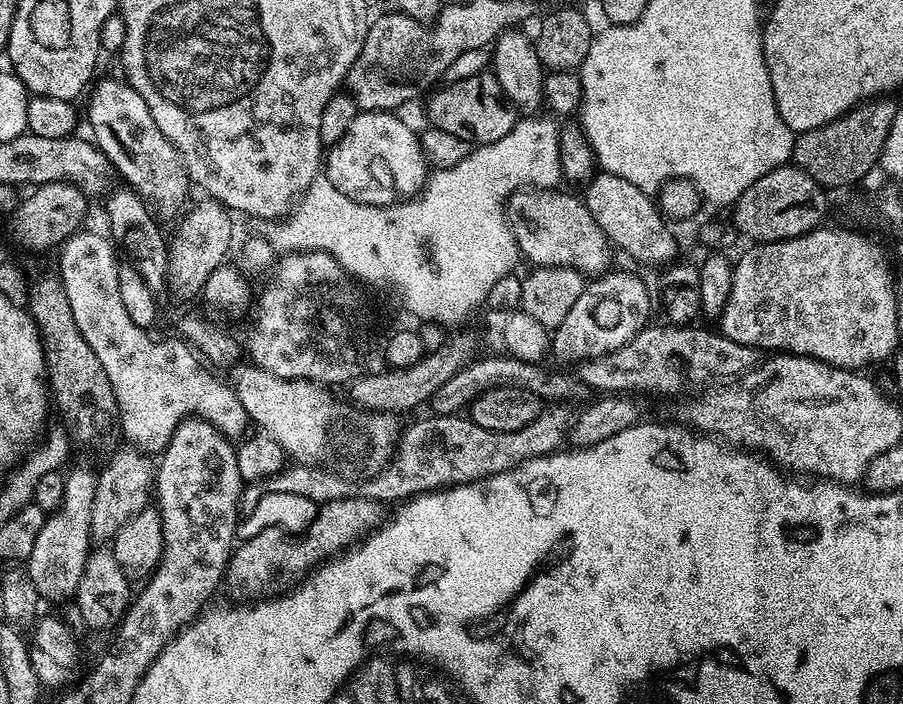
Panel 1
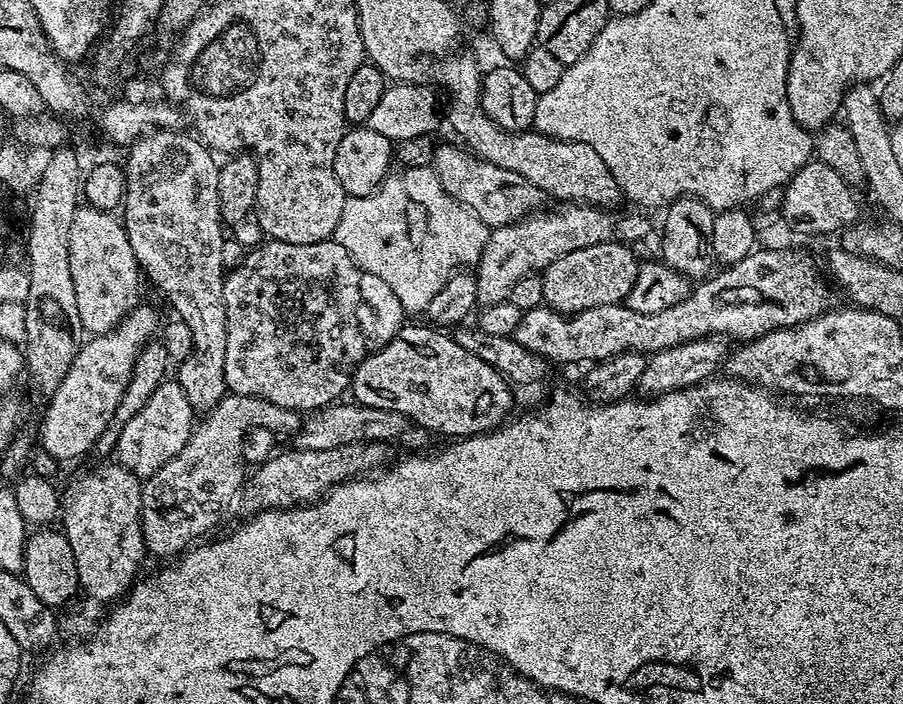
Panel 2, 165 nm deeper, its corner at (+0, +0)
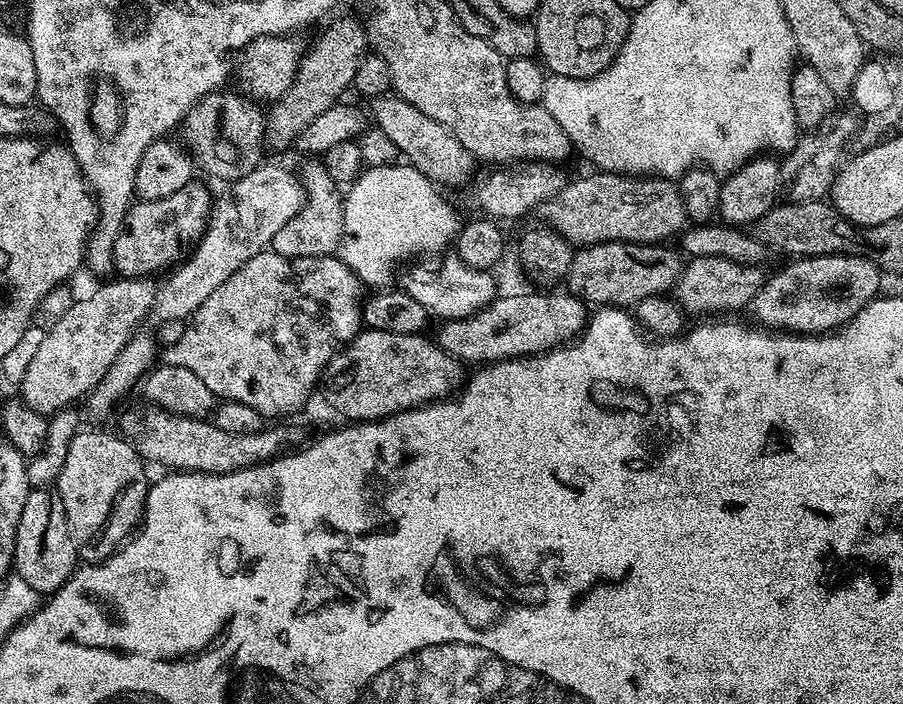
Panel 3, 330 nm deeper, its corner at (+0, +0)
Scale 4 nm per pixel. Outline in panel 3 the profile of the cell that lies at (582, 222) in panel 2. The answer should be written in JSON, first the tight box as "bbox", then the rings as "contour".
{"bbox":[538,170,689,246],"contour":[[[599,170],[591,173],[593,176],[580,176],[577,180],[572,179],[565,183],[564,187],[552,196],[545,200],[538,209],[539,219],[547,224],[550,228],[555,228],[560,235],[568,239],[569,244],[573,246],[587,246],[590,244],[608,244],[611,240],[622,240],[625,244],[664,244],[671,238],[679,237],[680,233],[684,231],[686,225],[689,223],[688,211],[684,205],[684,195],[680,193],[679,187],[673,181],[665,180],[658,176],[619,176],[617,172],[601,172]]]}

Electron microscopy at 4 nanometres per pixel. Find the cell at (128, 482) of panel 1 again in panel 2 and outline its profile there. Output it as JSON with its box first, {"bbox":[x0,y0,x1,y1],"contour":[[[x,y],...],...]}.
{"bbox":[114,379,194,477],"contour":[[[165,379],[154,390],[154,394],[150,394],[146,406],[142,406],[142,410],[138,410],[138,414],[134,414],[134,418],[130,418],[130,422],[120,429],[114,449],[115,459],[138,477],[153,476],[158,469],[166,466],[166,462],[170,462],[170,458],[174,458],[174,454],[178,454],[178,450],[182,450],[182,446],[186,446],[192,437],[193,427],[194,413],[190,402],[186,402],[182,386],[175,379]]]}

